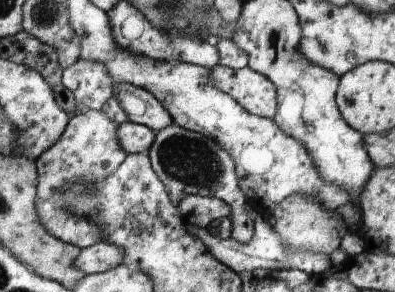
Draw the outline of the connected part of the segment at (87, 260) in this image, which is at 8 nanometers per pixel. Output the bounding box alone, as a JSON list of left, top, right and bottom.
[74,241,126,275]

